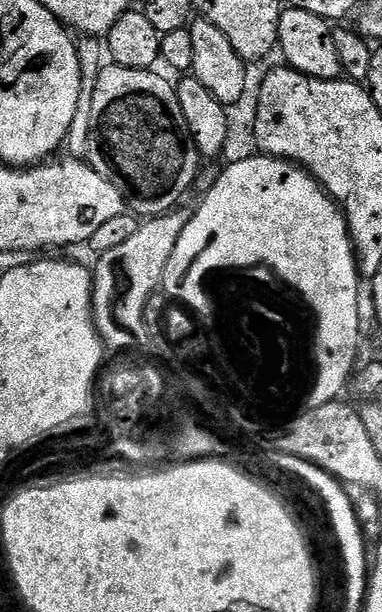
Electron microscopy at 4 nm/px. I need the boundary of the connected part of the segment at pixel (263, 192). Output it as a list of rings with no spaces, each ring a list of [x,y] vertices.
[[[255,157],[230,163],[224,171],[221,169],[217,173],[215,184],[207,187],[205,194],[208,195],[201,200],[196,215],[193,213],[189,217],[182,236],[178,236],[178,244],[174,244],[174,256],[170,256],[164,269],[162,290],[169,299],[172,299],[175,294],[180,294],[177,303],[183,298],[188,298],[188,303],[192,302],[191,307],[204,306],[204,290],[200,290],[200,278],[204,278],[204,274],[208,274],[208,270],[216,270],[216,266],[240,266],[240,262],[272,262],[272,266],[276,266],[276,270],[280,270],[280,274],[288,274],[288,278],[292,278],[292,282],[296,282],[296,286],[300,286],[300,290],[304,290],[304,294],[308,294],[308,298],[312,298],[312,306],[316,306],[316,310],[320,310],[320,338],[324,338],[324,346],[320,346],[320,350],[324,350],[324,362],[320,362],[320,386],[316,386],[316,398],[312,398],[308,406],[314,409],[322,408],[323,405],[330,405],[331,402],[337,401],[349,389],[349,383],[353,379],[358,359],[361,357],[362,335],[359,330],[358,298],[362,291],[362,279],[360,270],[356,266],[356,252],[348,231],[348,222],[344,219],[344,212],[336,205],[336,201],[324,191],[323,186],[303,166],[297,166],[294,162],[285,162],[282,158]]]

